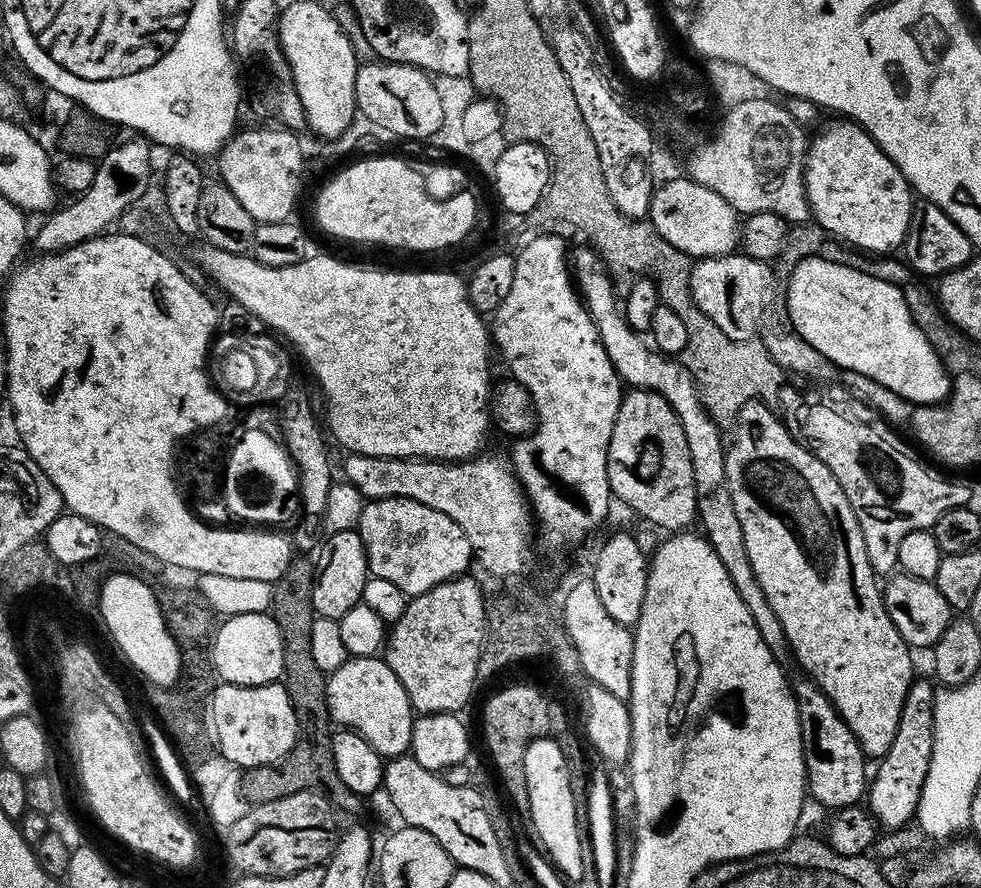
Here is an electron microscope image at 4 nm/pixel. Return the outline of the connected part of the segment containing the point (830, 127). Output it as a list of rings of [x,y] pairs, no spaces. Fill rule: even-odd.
[[[832,118],[832,121],[817,134],[816,137],[811,137],[808,146],[808,155],[804,162],[804,175],[806,177],[806,183],[808,186],[808,205],[812,208],[812,216],[815,223],[819,225],[821,229],[824,228],[829,237],[837,240],[843,240],[846,244],[852,244],[855,248],[863,248],[865,252],[871,252],[873,254],[892,254],[892,252],[901,247],[904,241],[908,238],[908,227],[912,221],[912,209],[914,207],[914,192],[910,187],[907,178],[900,173],[898,166],[882,151],[874,141],[872,137],[860,127],[854,120],[847,118]]]

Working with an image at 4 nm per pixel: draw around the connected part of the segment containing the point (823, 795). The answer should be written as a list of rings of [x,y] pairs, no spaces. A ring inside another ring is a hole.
[[[796,674],[791,677],[792,693],[796,695],[798,722],[802,730],[802,750],[808,779],[807,795],[812,796],[824,808],[839,810],[859,805],[866,796],[870,772],[864,769],[866,757],[858,738],[846,726],[838,710],[826,698],[826,694],[810,677]]]

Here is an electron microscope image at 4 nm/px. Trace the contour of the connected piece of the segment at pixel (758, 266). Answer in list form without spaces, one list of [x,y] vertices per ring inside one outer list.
[[[743,252],[699,259],[691,272],[691,294],[695,304],[728,338],[734,341],[757,339],[777,291],[777,273],[771,263],[756,260]]]

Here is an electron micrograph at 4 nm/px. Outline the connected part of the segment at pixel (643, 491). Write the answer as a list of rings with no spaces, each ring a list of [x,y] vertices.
[[[632,388],[623,393],[620,409],[618,410],[618,418],[614,422],[614,434],[610,434],[610,446],[608,447],[608,477],[610,478],[610,490],[613,497],[617,501],[620,500],[628,508],[633,508],[638,515],[644,520],[649,520],[656,528],[665,528],[665,533],[676,534],[684,528],[688,523],[697,519],[696,514],[696,495],[694,494],[694,466],[690,462],[690,446],[686,444],[686,430],[682,426],[682,422],[676,417],[675,410],[670,406],[670,402],[666,402],[666,398],[662,398],[657,392],[649,392],[647,388]]]

